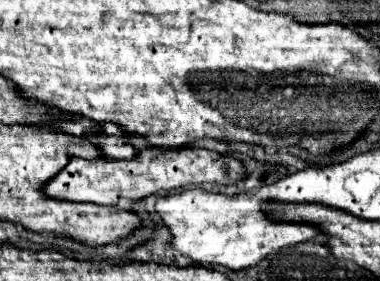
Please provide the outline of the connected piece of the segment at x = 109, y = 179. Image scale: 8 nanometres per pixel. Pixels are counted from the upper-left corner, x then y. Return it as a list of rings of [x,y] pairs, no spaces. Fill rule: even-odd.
[[[152,148],[142,150],[132,160],[82,160],[72,158],[68,166],[54,176],[44,192],[58,200],[70,200],[70,202],[92,202],[92,204],[104,204],[114,206],[118,200],[142,200],[150,194],[156,194],[160,190],[174,190],[174,188],[186,188],[186,186],[200,186],[200,184],[236,184],[246,178],[246,170],[240,164],[240,160],[218,154],[204,148]]]

